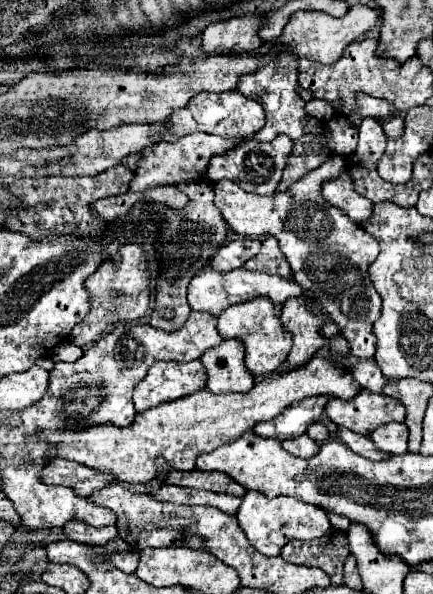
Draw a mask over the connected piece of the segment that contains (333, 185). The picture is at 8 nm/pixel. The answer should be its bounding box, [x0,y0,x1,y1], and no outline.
[322,172,374,226]

